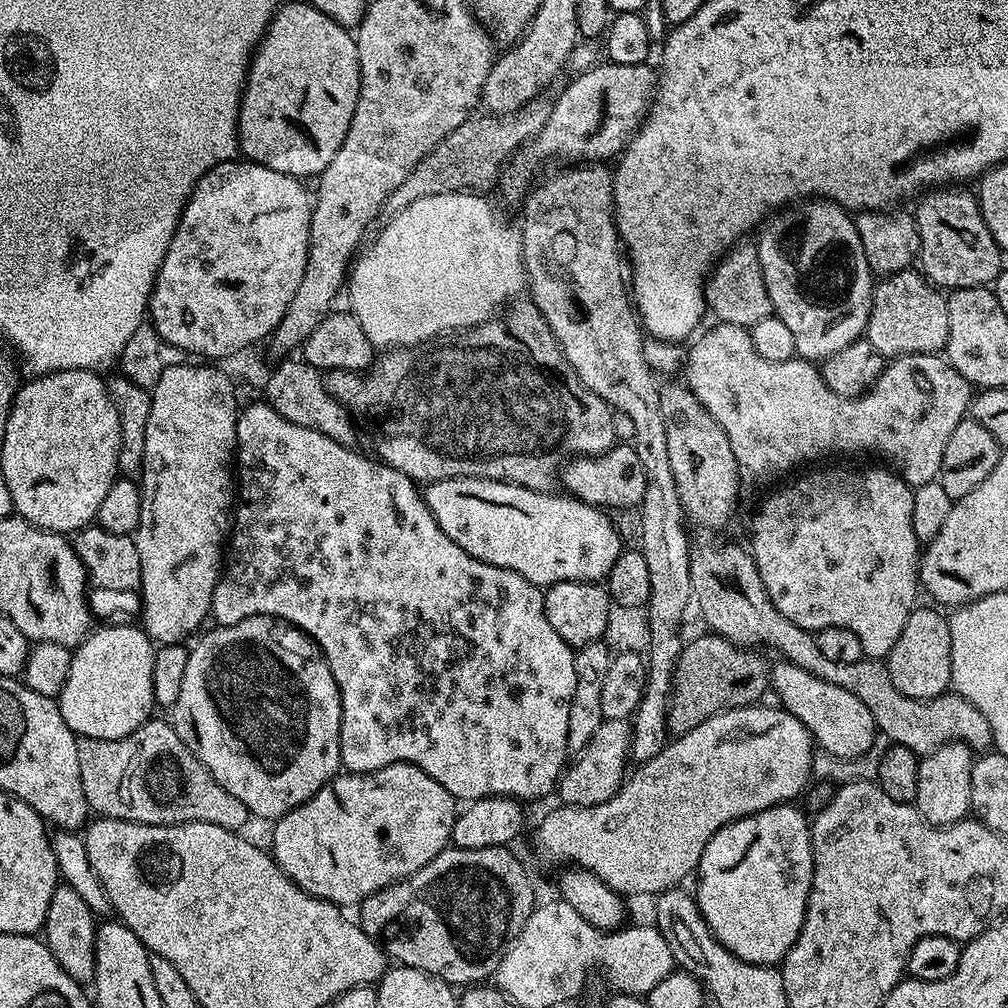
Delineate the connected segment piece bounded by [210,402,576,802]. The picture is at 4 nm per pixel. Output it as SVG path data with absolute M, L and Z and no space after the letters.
M266 402L259 403L248 404L245 408L243 405L239 409L236 418L234 460L238 465L238 503L235 505L234 519L230 524L230 539L226 544L226 567L221 571L220 580L214 586L211 619L213 621L216 619L215 623L223 626L225 624L237 624L248 616L276 616L279 620L284 620L288 624L293 624L296 628L301 628L303 632L316 641L316 645L320 647L320 651L323 652L326 662L334 674L334 682L340 691L340 705L342 706L340 762L349 773L373 772L382 766L390 766L391 764L413 764L421 768L426 774L430 774L430 778L434 778L434 782L446 786L449 796L455 796L457 801L460 802L481 800L487 796L511 796L521 802L527 802L527 800L536 800L539 796L546 795L551 788L553 791L557 787L566 767L566 761L570 756L566 746L566 725L570 723L570 698L574 698L574 658L576 653L570 645L562 642L562 638L558 638L558 634L554 634L554 626L550 626L550 618L546 618L544 592L537 585L532 584L526 578L522 578L522 574L518 574L514 570L499 568L466 554L466 550L462 550L462 546L458 546L458 542L454 542L438 526L434 514L428 509L428 503L424 500L417 481L412 480L398 470L394 470L389 464L383 463L379 459L373 458L371 460L370 457L363 456L360 452L351 452L353 450L351 447L326 438L326 434L322 434L318 430L310 430L306 426L286 422L286 418L282 418L282 414L278 414L278 410L274 410Z

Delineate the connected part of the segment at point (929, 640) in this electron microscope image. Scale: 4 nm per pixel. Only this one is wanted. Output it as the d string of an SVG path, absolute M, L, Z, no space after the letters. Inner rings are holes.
M917 606L912 609L910 618L906 618L906 626L902 626L902 634L898 634L898 642L894 642L894 650L890 650L886 658L888 673L894 686L898 686L902 694L919 700L945 695L952 683L948 616L935 612L940 610L932 608Z

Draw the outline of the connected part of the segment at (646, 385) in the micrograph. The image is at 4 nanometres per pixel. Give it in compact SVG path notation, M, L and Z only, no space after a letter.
M584 162L579 166L564 166L561 168L564 169L562 169L561 172L554 173L549 180L542 181L540 185L537 183L535 187L527 193L526 199L523 201L523 203L525 202L524 224L521 223L519 225L519 230L520 241L522 242L522 254L524 255L526 292L529 292L527 295L530 297L530 303L542 314L542 318L546 318L546 326L550 326L550 330L554 334L554 338L558 342L562 354L568 359L570 366L578 374L582 386L586 386L586 390L598 394L598 398L602 398L608 405L615 409L616 412L627 414L634 425L634 438L630 443L632 447L636 449L638 460L642 462L642 470L646 476L644 496L641 498L638 505L638 513L640 512L640 544L638 544L638 551L642 554L642 558L646 558L646 567L650 570L650 598L646 605L649 622L649 642L646 647L644 693L640 699L640 705L638 705L630 720L632 726L632 750L630 756L633 761L643 762L654 759L656 755L663 750L664 745L670 736L668 731L668 696L672 692L672 675L676 669L676 663L680 657L680 652L685 646L685 641L683 639L680 640L680 627L684 624L684 615L688 612L688 604L690 608L690 605L694 600L692 594L692 579L690 578L690 538L688 540L687 536L684 534L686 517L684 515L684 508L681 507L680 499L678 498L678 488L674 486L674 470L670 470L670 452L666 446L666 422L662 422L662 398L660 397L662 384L659 384L659 382L656 381L656 379L658 379L657 373L654 371L652 365L649 364L646 354L644 353L646 336L642 331L642 325L638 319L638 313L634 307L633 301L630 299L629 291L626 289L625 265L624 268L620 265L620 256L622 260L622 245L620 243L620 233L616 230L616 214L612 207L613 169L600 162Z

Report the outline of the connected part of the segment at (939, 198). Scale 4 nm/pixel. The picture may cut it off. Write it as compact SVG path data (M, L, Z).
M944 186L932 190L914 211L916 229L920 232L919 267L923 275L941 290L958 288L982 288L991 285L997 278L1002 267L1002 250L994 242L990 230L986 230L986 222L980 213L980 202L975 195L963 192L960 186Z

